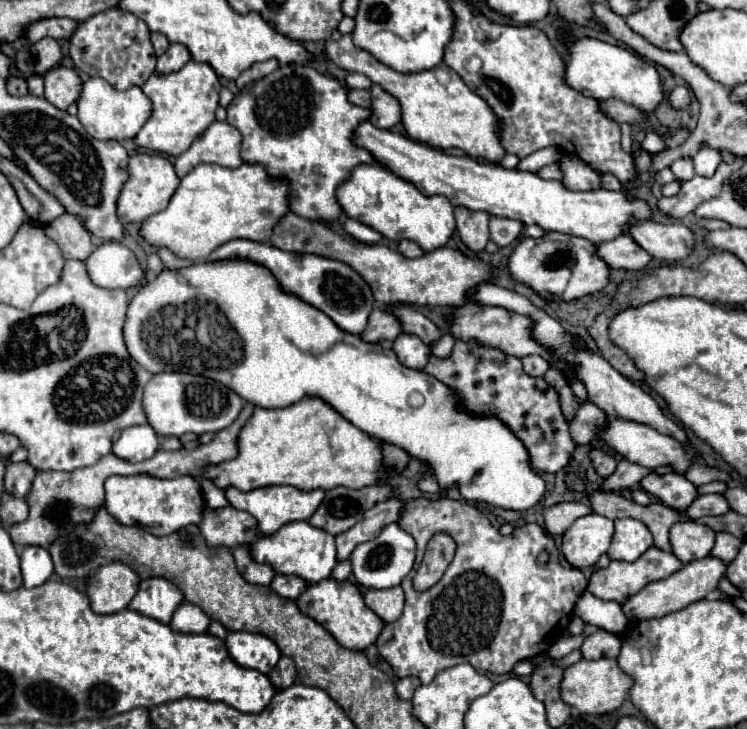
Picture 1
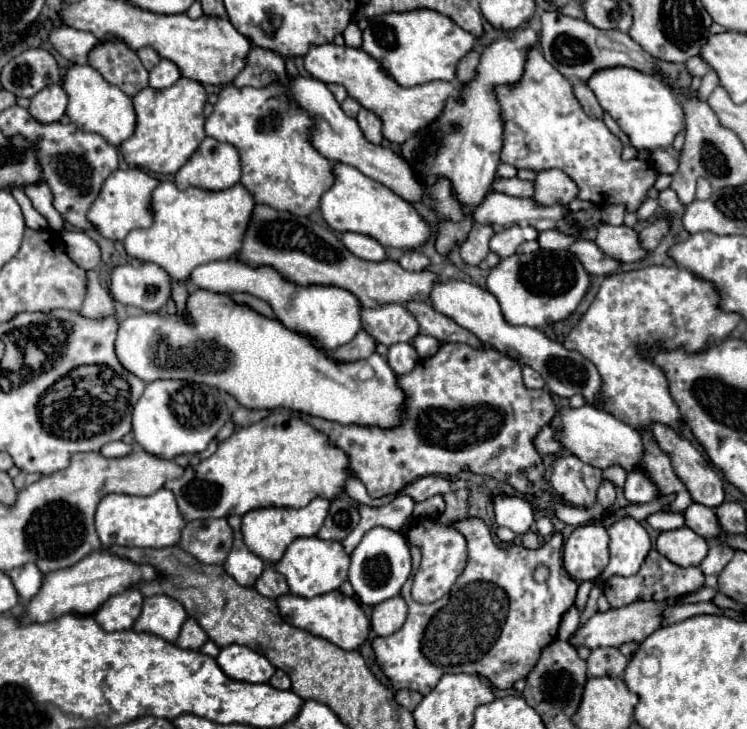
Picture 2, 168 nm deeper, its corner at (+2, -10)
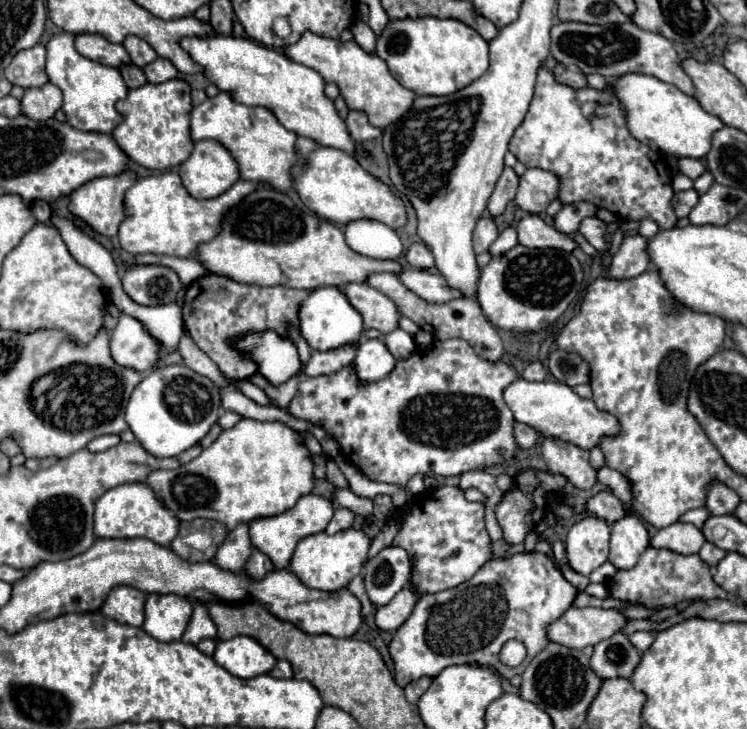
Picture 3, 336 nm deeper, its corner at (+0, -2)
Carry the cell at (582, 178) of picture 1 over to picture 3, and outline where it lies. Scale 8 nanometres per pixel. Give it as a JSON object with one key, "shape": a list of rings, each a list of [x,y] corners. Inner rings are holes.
{"shape":[[[529,168],[519,178],[519,188],[515,196],[515,204],[531,214],[543,214],[551,200],[557,198],[559,180],[551,172]]]}

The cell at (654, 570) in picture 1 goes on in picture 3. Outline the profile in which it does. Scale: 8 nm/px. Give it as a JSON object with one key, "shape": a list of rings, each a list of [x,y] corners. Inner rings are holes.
{"shape":[[[647,548],[641,554],[637,566],[629,570],[617,570],[617,574],[609,584],[609,596],[645,608],[669,608],[669,606],[677,606],[683,600],[727,598],[727,592],[713,582],[711,568],[697,554],[683,556],[671,550]]]}

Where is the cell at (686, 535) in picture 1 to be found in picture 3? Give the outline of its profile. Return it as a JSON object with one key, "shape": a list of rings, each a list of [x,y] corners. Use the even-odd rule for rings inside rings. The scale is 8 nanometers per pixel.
{"shape":[[[675,522],[667,528],[661,528],[653,538],[653,548],[667,548],[677,554],[697,554],[705,542],[703,532],[687,522]]]}

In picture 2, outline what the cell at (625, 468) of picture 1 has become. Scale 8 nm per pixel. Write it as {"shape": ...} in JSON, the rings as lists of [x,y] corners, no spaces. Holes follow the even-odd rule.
{"shape":[[[611,466],[611,468],[605,468],[605,470],[603,470],[603,478],[605,478],[605,480],[611,480],[615,486],[623,488],[625,478],[627,478],[627,472],[625,472],[623,468],[619,468],[619,466]]]}

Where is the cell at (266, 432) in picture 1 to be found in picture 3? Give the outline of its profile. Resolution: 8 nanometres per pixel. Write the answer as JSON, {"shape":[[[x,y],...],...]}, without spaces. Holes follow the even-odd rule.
{"shape":[[[243,418],[205,448],[189,464],[177,470],[151,472],[145,484],[179,520],[213,518],[233,530],[239,522],[261,516],[277,516],[313,488],[313,462],[303,436],[281,422]]]}

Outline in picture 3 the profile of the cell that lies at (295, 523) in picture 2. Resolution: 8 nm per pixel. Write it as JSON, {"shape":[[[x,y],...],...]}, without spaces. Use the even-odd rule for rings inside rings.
{"shape":[[[305,494],[297,500],[297,504],[277,516],[269,516],[269,518],[257,518],[249,524],[249,534],[251,534],[251,542],[257,550],[265,552],[269,556],[269,560],[273,560],[273,566],[277,570],[283,570],[289,566],[291,556],[295,552],[295,546],[301,538],[323,532],[329,524],[329,520],[333,518],[333,504],[327,498],[321,496],[313,496],[313,494]]]}

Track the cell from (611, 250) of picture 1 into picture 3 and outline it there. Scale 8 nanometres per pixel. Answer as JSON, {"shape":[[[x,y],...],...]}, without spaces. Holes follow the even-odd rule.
{"shape":[[[537,214],[521,218],[517,224],[517,232],[519,232],[519,244],[527,248],[555,248],[563,252],[573,252],[577,248],[577,244],[567,234],[555,230]]]}

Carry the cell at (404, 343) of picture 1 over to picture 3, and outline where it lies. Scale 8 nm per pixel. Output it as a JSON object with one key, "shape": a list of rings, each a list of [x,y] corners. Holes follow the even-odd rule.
{"shape":[[[395,328],[393,332],[389,332],[385,336],[385,346],[389,348],[389,352],[397,358],[397,360],[405,360],[413,354],[415,350],[415,342],[413,342],[413,336],[407,334],[405,330],[401,328]]]}

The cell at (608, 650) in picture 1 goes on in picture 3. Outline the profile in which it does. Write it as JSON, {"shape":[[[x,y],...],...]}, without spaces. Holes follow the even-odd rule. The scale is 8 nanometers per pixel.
{"shape":[[[621,632],[599,642],[591,656],[591,668],[601,680],[631,678],[641,662],[641,652]]]}

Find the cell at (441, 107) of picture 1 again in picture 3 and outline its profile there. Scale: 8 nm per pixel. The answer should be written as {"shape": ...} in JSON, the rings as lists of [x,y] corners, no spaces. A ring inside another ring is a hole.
{"shape":[[[305,32],[295,44],[285,48],[285,56],[293,62],[301,62],[323,76],[325,82],[337,84],[345,104],[349,110],[365,112],[369,124],[377,128],[387,128],[389,124],[397,122],[413,104],[415,92],[403,88],[389,72],[385,60],[379,56],[367,54],[357,42],[341,42],[333,38],[323,38],[313,32]]]}

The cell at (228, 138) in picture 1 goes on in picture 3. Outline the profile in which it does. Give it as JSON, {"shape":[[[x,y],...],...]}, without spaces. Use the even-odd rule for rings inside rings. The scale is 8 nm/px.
{"shape":[[[215,140],[197,142],[179,174],[187,192],[199,200],[217,198],[239,180],[237,162]]]}

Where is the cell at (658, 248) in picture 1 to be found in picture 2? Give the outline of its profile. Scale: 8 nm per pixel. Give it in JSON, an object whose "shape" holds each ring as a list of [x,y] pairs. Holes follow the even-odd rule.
{"shape":[[[601,224],[597,228],[597,238],[595,244],[611,258],[621,260],[621,262],[639,262],[647,256],[643,252],[643,246],[639,244],[639,234],[637,230],[629,226],[609,226]]]}

